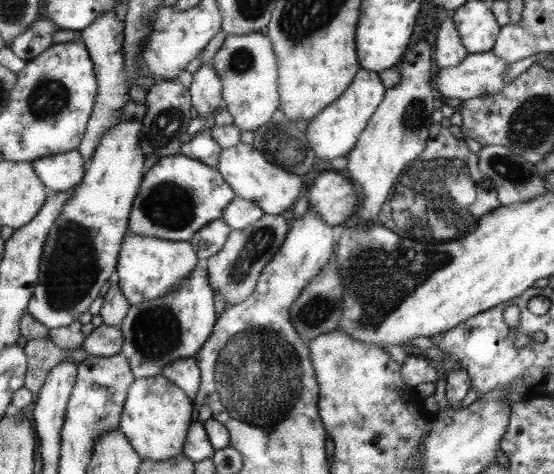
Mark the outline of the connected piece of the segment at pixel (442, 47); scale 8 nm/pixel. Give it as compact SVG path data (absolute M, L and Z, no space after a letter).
M446 17L440 24L436 36L435 59L438 68L452 68L458 66L468 55L462 44L452 17Z

